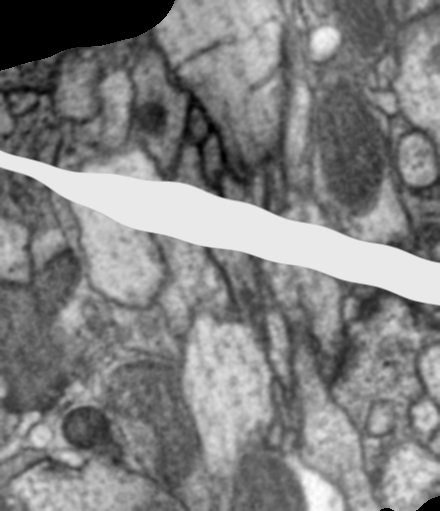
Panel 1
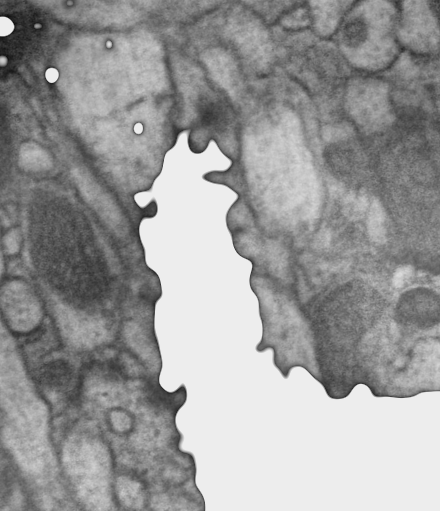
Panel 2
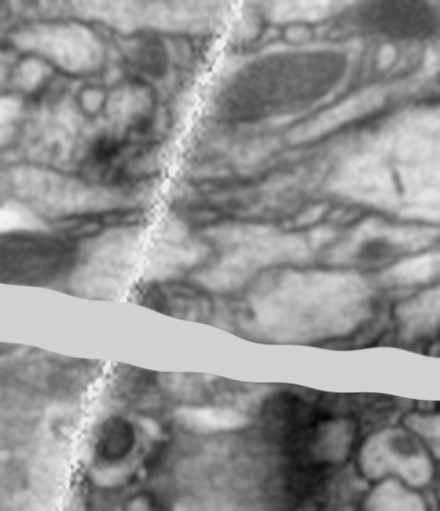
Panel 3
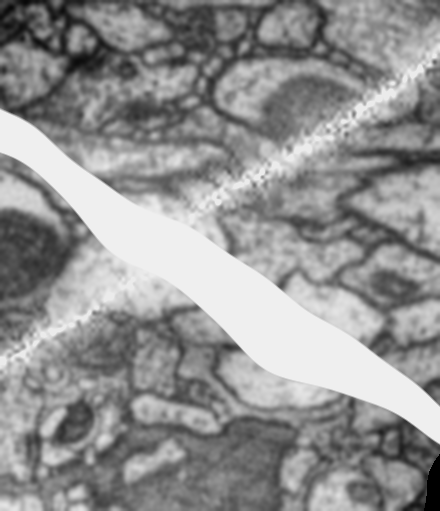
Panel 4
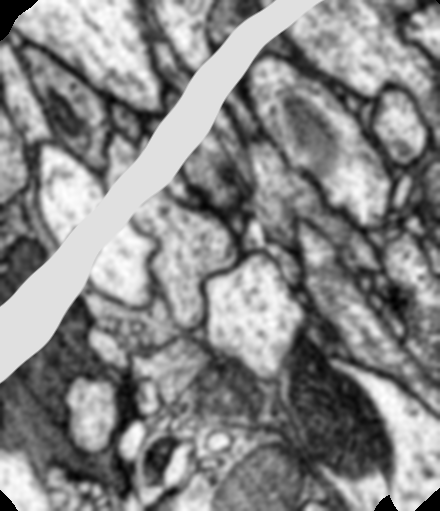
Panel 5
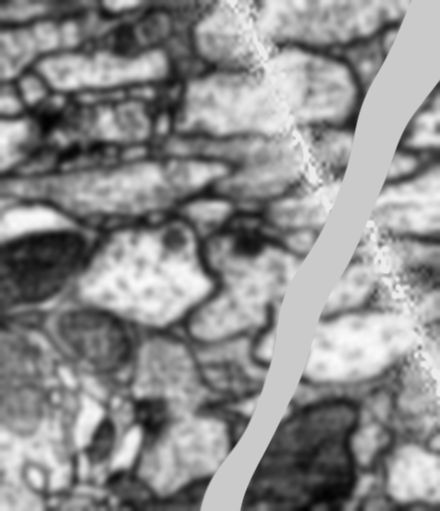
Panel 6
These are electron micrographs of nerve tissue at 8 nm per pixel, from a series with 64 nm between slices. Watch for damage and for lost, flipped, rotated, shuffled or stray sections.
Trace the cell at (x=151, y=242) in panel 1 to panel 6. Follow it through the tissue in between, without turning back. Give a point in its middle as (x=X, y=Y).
(x=358, y=346)

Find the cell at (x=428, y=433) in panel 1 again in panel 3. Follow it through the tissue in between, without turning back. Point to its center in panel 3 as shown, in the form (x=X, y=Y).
(x=31, y=75)

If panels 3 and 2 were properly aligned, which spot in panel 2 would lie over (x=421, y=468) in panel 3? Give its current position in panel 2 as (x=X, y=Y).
(x=375, y=4)

